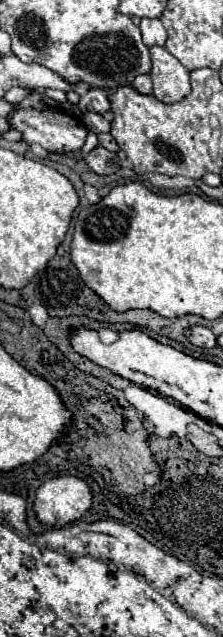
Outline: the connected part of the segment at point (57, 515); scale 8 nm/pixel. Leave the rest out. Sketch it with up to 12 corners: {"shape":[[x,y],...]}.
{"shape":[[55,477],[35,493],[41,523],[65,527],[93,503],[77,477]]}

